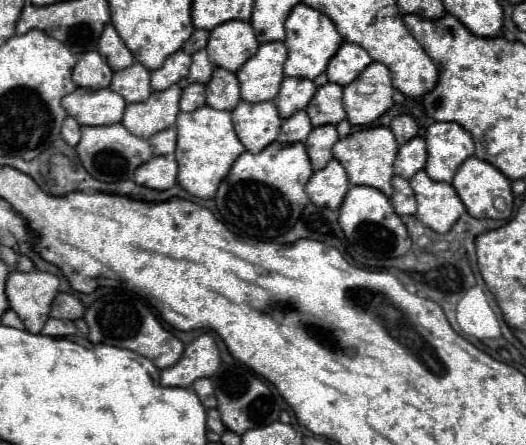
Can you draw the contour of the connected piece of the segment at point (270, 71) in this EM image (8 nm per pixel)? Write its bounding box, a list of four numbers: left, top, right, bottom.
[236,42,286,102]

